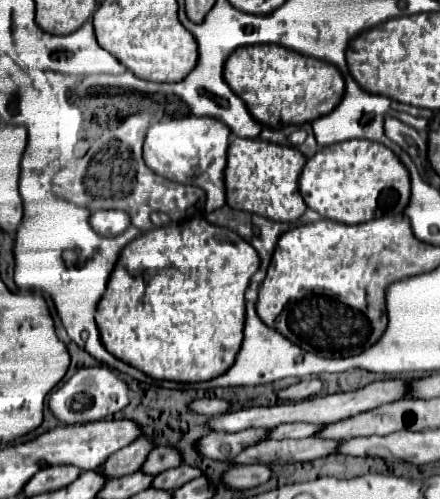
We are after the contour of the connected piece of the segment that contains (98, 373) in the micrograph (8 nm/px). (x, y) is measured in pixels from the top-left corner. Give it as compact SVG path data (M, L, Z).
M93 366L93 368L79 370L57 392L53 392L51 400L49 400L51 412L65 424L103 420L103 418L109 418L115 412L123 410L127 404L129 404L129 388L127 388L127 384L123 380L119 380L105 366Z

